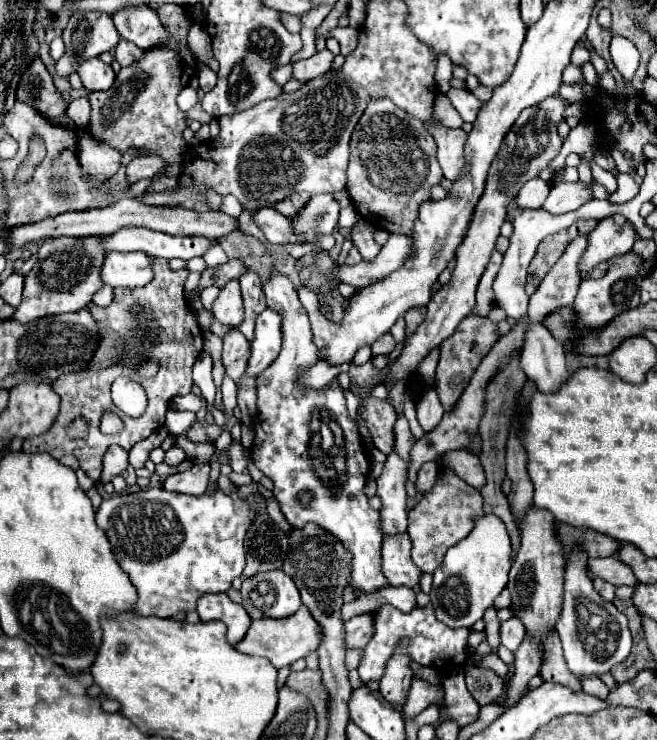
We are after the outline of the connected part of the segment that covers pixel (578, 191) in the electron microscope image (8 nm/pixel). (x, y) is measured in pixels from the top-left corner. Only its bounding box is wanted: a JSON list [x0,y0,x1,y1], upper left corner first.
[543,182,591,214]

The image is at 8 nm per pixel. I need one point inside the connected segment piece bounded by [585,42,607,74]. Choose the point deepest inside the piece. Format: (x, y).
(596, 60)

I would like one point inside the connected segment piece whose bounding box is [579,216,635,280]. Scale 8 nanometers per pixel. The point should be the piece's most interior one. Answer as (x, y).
(607, 240)

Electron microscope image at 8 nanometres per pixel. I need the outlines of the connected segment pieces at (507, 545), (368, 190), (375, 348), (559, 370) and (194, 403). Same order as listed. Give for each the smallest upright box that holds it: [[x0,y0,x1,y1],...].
[[429,514,513,628],[347,98,443,234],[371,332,395,356],[521,324,569,394],[171,394,201,412]]

